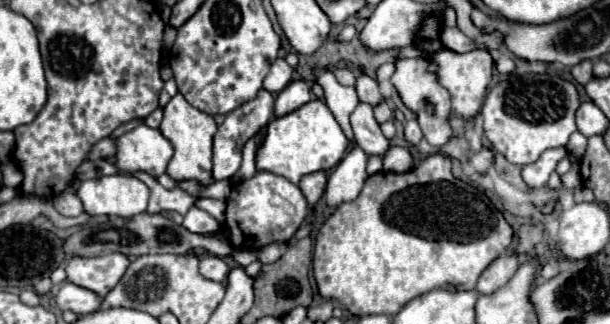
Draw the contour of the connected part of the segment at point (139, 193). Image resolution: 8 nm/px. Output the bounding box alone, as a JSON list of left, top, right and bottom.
[76,174,150,218]

